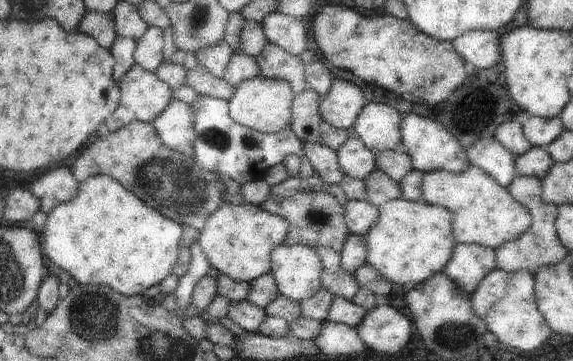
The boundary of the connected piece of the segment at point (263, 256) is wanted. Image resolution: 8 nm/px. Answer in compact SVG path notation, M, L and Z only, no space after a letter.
M223 202L209 217L205 227L197 234L210 266L235 281L250 283L272 267L272 251L285 243L291 224L285 218L265 211L253 204L233 205Z

